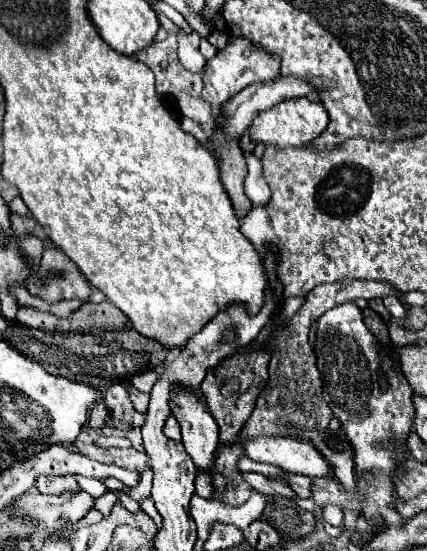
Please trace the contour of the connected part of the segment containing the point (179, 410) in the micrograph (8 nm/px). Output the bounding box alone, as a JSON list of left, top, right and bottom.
[171,389,225,493]

